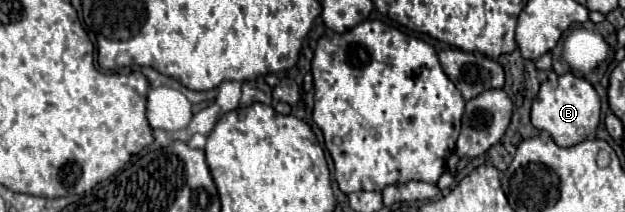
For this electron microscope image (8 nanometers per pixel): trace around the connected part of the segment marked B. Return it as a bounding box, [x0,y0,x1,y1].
[531,73,601,147]

